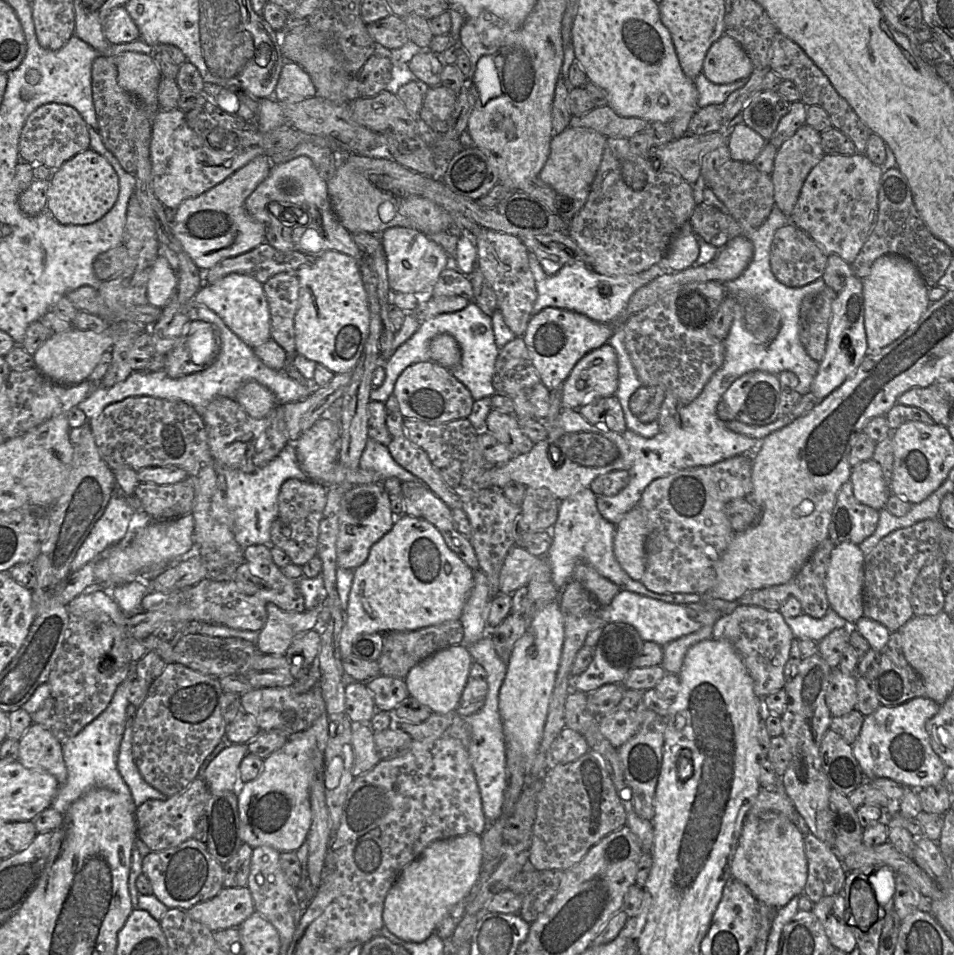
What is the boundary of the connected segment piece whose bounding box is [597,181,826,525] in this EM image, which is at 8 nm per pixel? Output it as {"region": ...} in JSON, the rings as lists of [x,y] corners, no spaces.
{"region":[[[701,181],[698,186],[698,202],[708,202],[717,207],[724,214],[728,215],[729,239],[737,236],[747,237],[753,244],[753,258],[744,272],[735,280],[723,283],[727,296],[735,299],[733,322],[727,338],[724,340],[725,357],[722,366],[712,375],[701,393],[689,404],[681,407],[679,412],[678,425],[670,432],[659,432],[652,438],[645,438],[641,435],[626,430],[622,435],[627,441],[632,453],[633,465],[628,471],[630,480],[628,485],[618,494],[613,496],[597,496],[597,508],[601,515],[613,524],[617,524],[623,516],[631,509],[639,505],[642,494],[646,487],[655,479],[674,474],[680,470],[698,466],[711,466],[723,460],[732,458],[744,453],[753,453],[759,447],[760,440],[733,432],[725,426],[716,414],[716,408],[721,401],[723,394],[731,384],[749,372],[764,371],[770,374],[779,375],[782,371],[791,371],[799,379],[795,391],[801,395],[810,391],[811,383],[817,374],[819,363],[813,360],[807,353],[799,338],[800,306],[802,300],[808,295],[818,294],[824,287],[825,281],[820,277],[814,282],[802,287],[788,287],[780,283],[771,271],[770,254],[771,244],[775,232],[788,224],[787,217],[776,205],[772,208],[767,220],[753,231],[744,231],[741,226],[730,215],[728,208],[717,198],[712,188]]]}

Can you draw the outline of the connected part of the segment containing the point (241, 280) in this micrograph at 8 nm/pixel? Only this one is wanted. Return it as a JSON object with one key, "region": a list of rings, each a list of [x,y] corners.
{"region":[[[232,273],[212,284],[203,284],[194,301],[214,311],[225,325],[245,344],[255,348],[271,338],[270,314],[263,284],[254,278]]]}

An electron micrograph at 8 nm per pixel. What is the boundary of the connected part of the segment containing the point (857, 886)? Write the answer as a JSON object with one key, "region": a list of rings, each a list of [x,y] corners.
{"region":[[[868,879],[856,880],[850,889],[850,907],[856,924],[861,930],[868,930],[878,917],[878,900]]]}

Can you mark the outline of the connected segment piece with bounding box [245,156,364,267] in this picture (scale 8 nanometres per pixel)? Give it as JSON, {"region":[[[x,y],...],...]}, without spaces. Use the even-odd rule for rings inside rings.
{"region":[[[298,156],[284,163],[273,164],[267,177],[246,199],[245,207],[253,218],[267,225],[271,222],[269,204],[274,202],[293,205],[297,212],[299,212],[296,227],[292,230],[292,240],[295,250],[311,258],[318,256],[324,251],[336,250],[352,256],[360,267],[364,255],[356,246],[352,234],[342,226],[335,215],[329,199],[327,183],[309,157]],[[307,229],[314,229],[318,232],[321,239],[321,248],[319,251],[306,250],[301,247],[300,240]]]}

